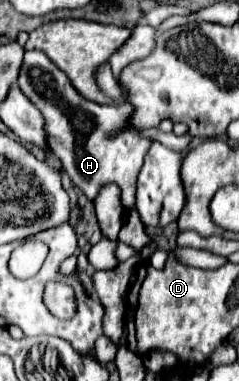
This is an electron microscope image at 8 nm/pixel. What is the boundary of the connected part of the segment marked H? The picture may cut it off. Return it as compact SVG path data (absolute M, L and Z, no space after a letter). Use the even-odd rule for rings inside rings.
M25 51L17 83L19 83L19 89L23 91L23 95L29 97L33 101L33 105L37 105L37 109L41 111L43 121L45 121L43 129L47 135L47 149L61 161L63 169L67 171L67 175L75 183L75 187L81 189L93 201L105 183L117 183L121 187L121 193L123 193L121 199L123 199L125 209L135 205L135 181L137 181L139 169L143 165L143 157L145 157L151 141L139 137L135 129L123 129L127 123L127 117L131 115L131 105L125 105L125 103L119 107L99 105L99 103L93 103L93 101L79 97L79 93L75 93L75 89L67 81L67 75L61 69L57 69L55 65L51 65L47 55L41 51ZM119 129L123 129L123 131L115 139L109 139L109 135L113 131L119 131Z

